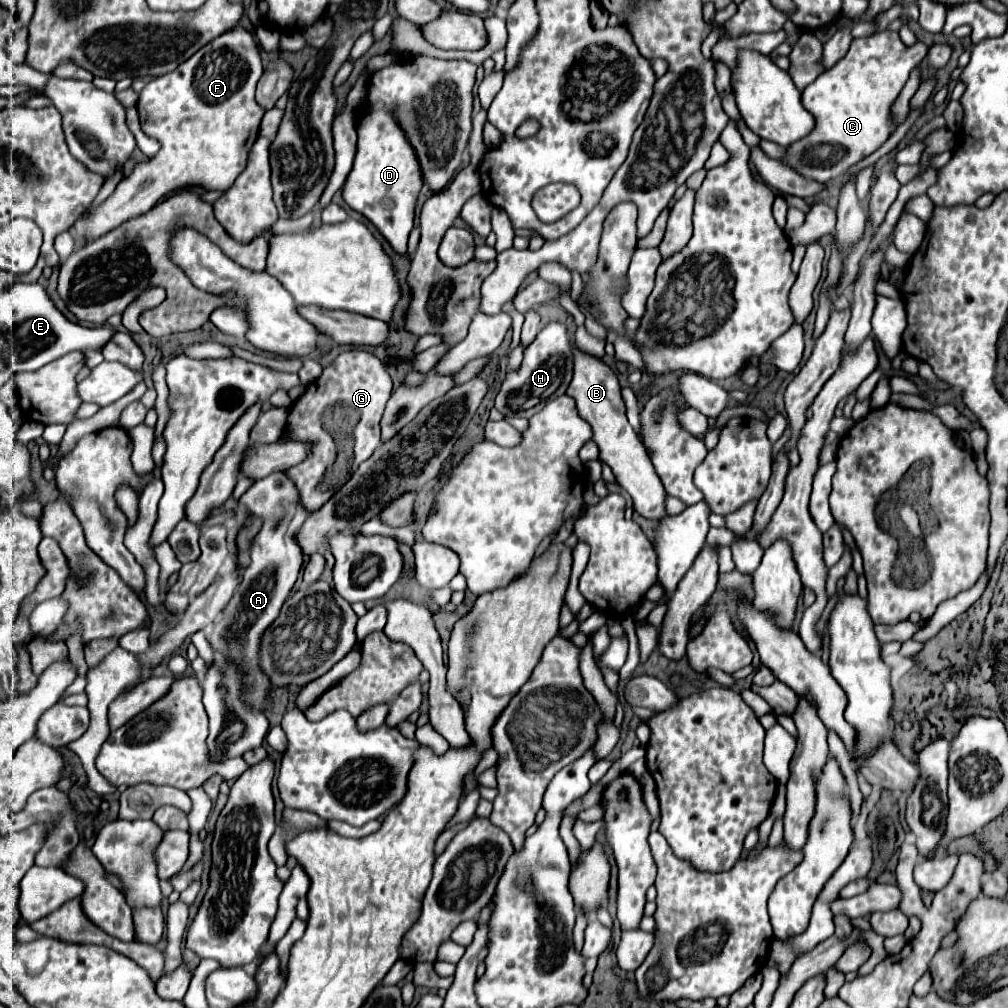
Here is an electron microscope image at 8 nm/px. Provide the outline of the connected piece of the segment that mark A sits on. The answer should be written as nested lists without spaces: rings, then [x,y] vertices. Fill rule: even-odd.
[[[272,473],[256,481],[242,495],[240,505],[244,505],[254,517],[260,517],[264,525],[252,541],[250,565],[244,571],[242,583],[238,585],[230,603],[222,609],[220,619],[214,623],[208,635],[208,641],[214,653],[228,657],[228,661],[236,657],[236,661],[248,669],[248,677],[244,677],[244,681],[248,681],[248,705],[260,713],[266,713],[272,709],[272,699],[270,681],[264,677],[264,673],[260,673],[260,637],[264,635],[264,629],[268,629],[268,625],[272,625],[272,621],[280,615],[290,589],[296,583],[298,571],[302,567],[302,549],[298,547],[294,535],[306,521],[308,511],[300,507],[298,491],[292,481],[284,477],[284,473]]]

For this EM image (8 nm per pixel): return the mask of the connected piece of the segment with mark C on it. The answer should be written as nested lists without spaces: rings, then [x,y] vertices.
[[[898,31],[854,39],[848,53],[802,91],[802,105],[812,113],[814,129],[784,151],[782,163],[796,169],[804,179],[826,183],[880,149],[894,131],[890,105],[908,81],[910,71],[926,57],[926,51],[928,47],[922,41],[906,47]]]

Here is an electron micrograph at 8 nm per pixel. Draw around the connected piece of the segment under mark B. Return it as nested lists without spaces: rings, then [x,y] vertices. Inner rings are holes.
[[[574,347],[574,377],[566,389],[566,395],[572,395],[580,417],[590,423],[592,433],[594,433],[592,439],[596,441],[600,449],[600,459],[606,465],[610,465],[616,481],[632,495],[634,509],[652,521],[660,521],[662,517],[666,517],[664,485],[654,471],[642,441],[638,439],[638,435],[634,433],[634,429],[630,427],[626,419],[626,407],[624,407],[620,385],[618,385],[614,371],[608,365],[604,365],[600,359]]]

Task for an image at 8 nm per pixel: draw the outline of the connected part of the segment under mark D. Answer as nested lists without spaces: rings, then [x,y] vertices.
[[[376,107],[358,125],[358,151],[342,187],[342,199],[382,233],[394,253],[404,255],[410,231],[414,229],[414,209],[420,189],[422,173],[414,149],[406,141],[392,111],[388,107]]]

